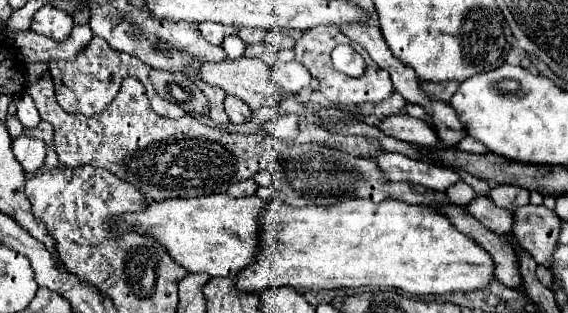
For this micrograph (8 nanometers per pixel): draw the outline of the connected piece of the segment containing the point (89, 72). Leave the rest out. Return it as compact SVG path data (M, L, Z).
M96 38L96 42L90 42L90 46L72 62L56 62L50 60L48 62L48 70L52 74L54 80L54 92L56 92L56 100L62 106L62 110L66 110L68 114L82 114L86 118L100 114L118 94L120 90L120 82L126 76L134 76L138 78L148 94L148 100L152 104L152 108L156 110L158 116L164 118L180 118L180 106L162 100L156 90L152 88L150 80L148 80L148 72L152 70L150 66L142 64L140 58L134 58L130 54L122 54L118 50L114 50L106 40Z

